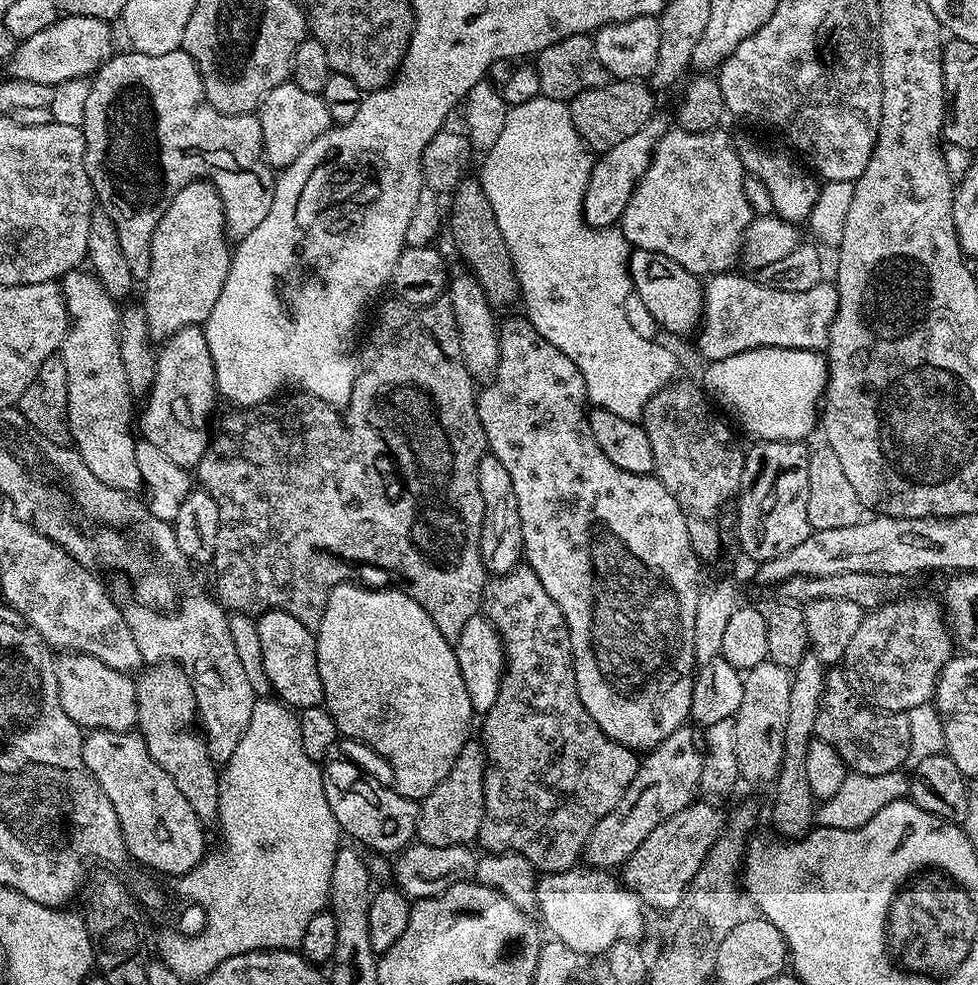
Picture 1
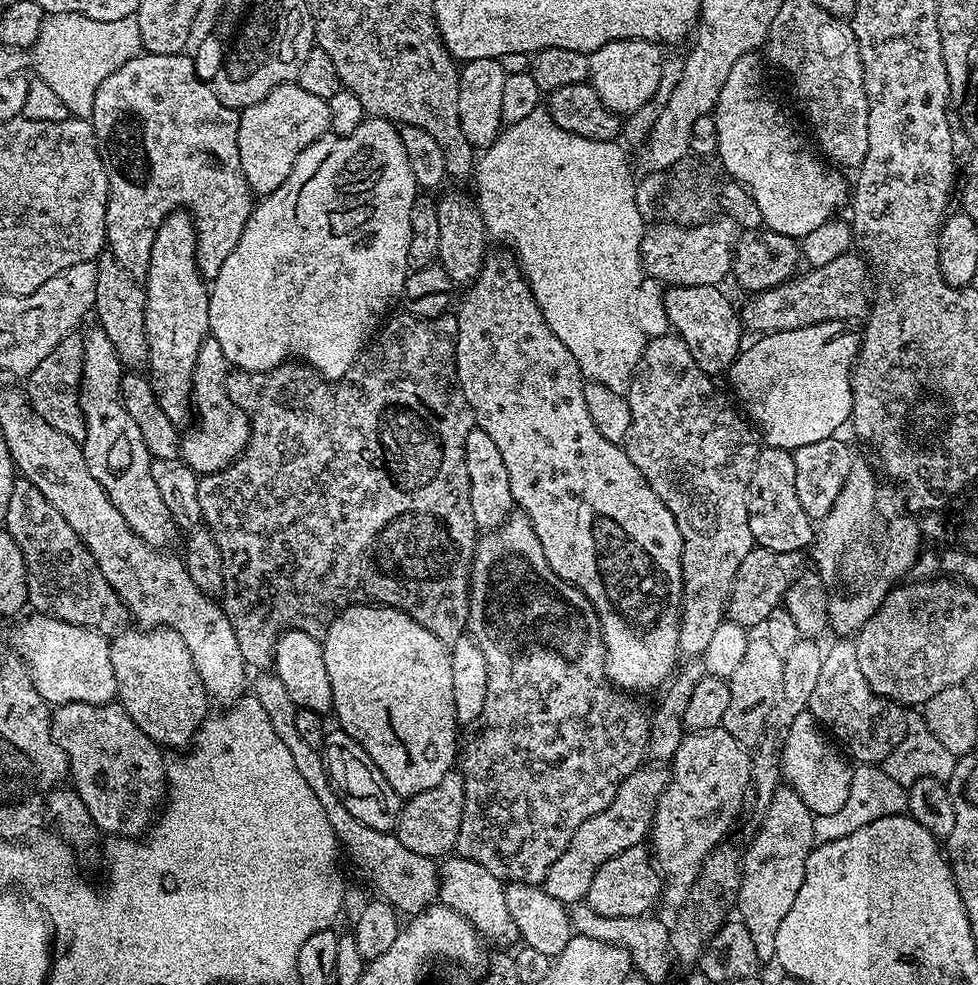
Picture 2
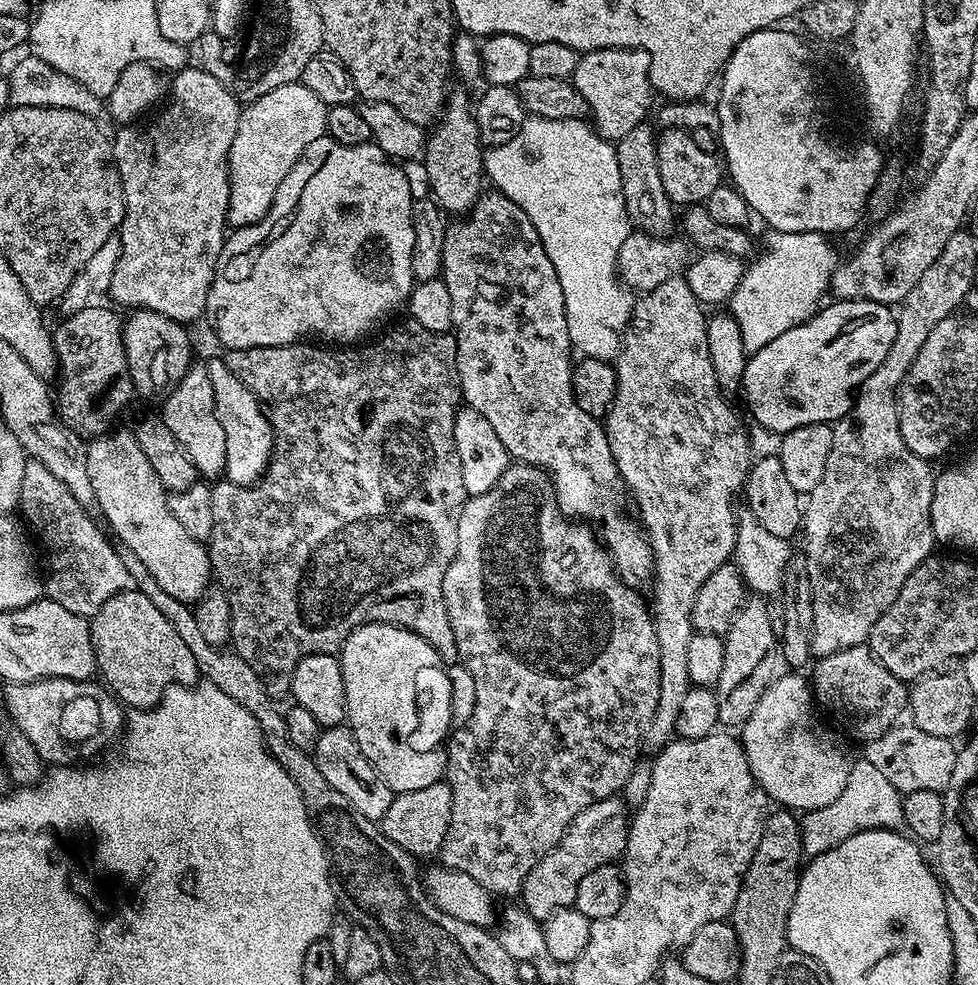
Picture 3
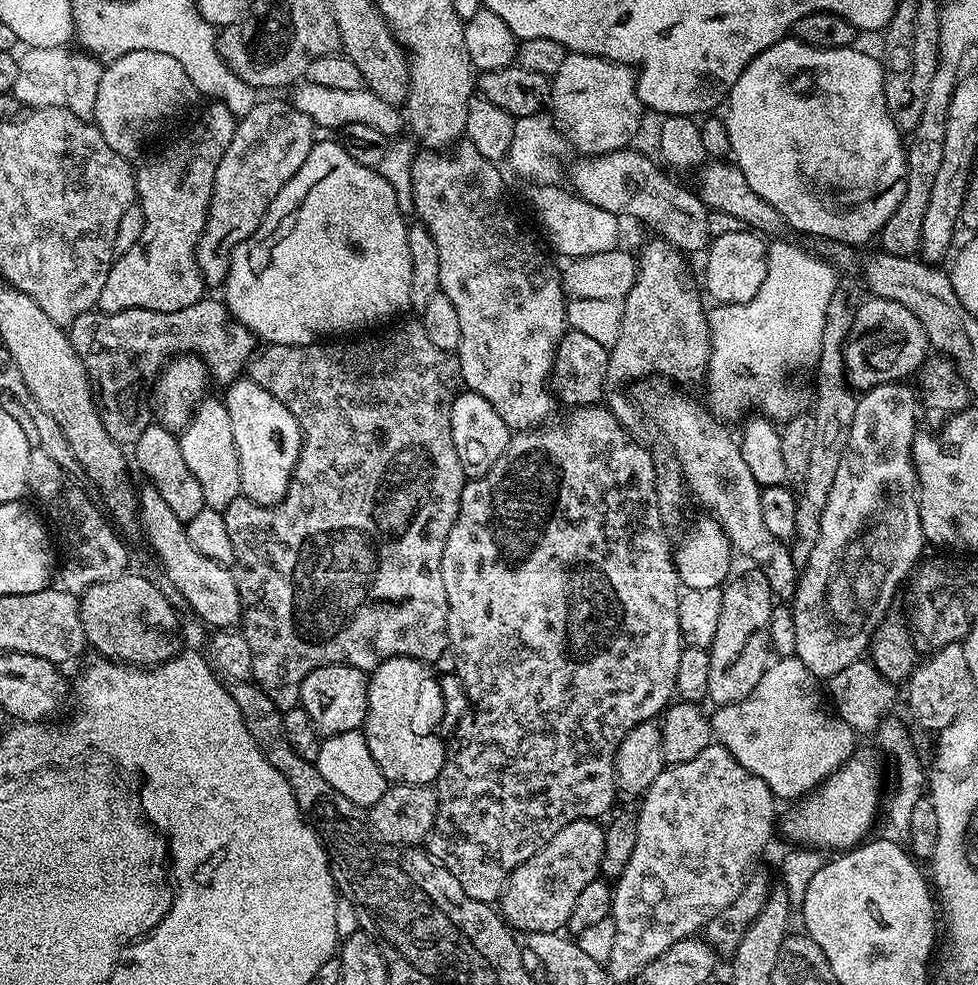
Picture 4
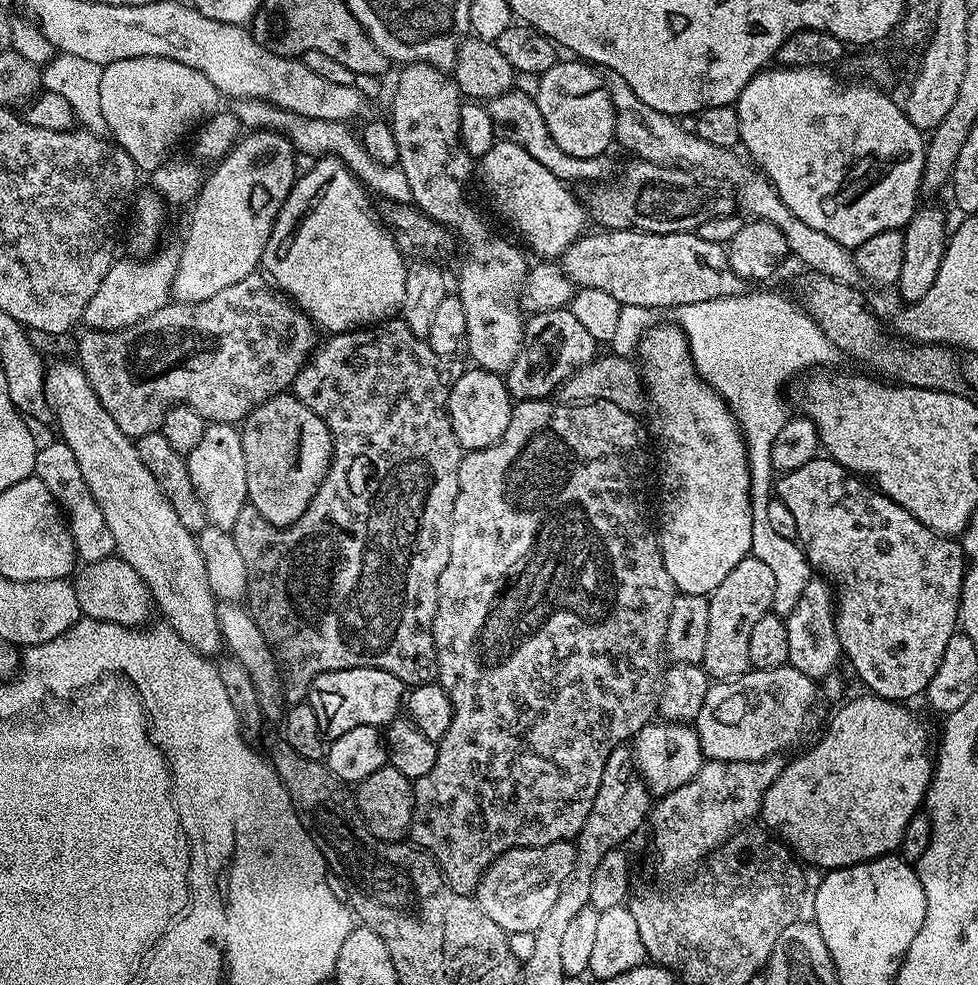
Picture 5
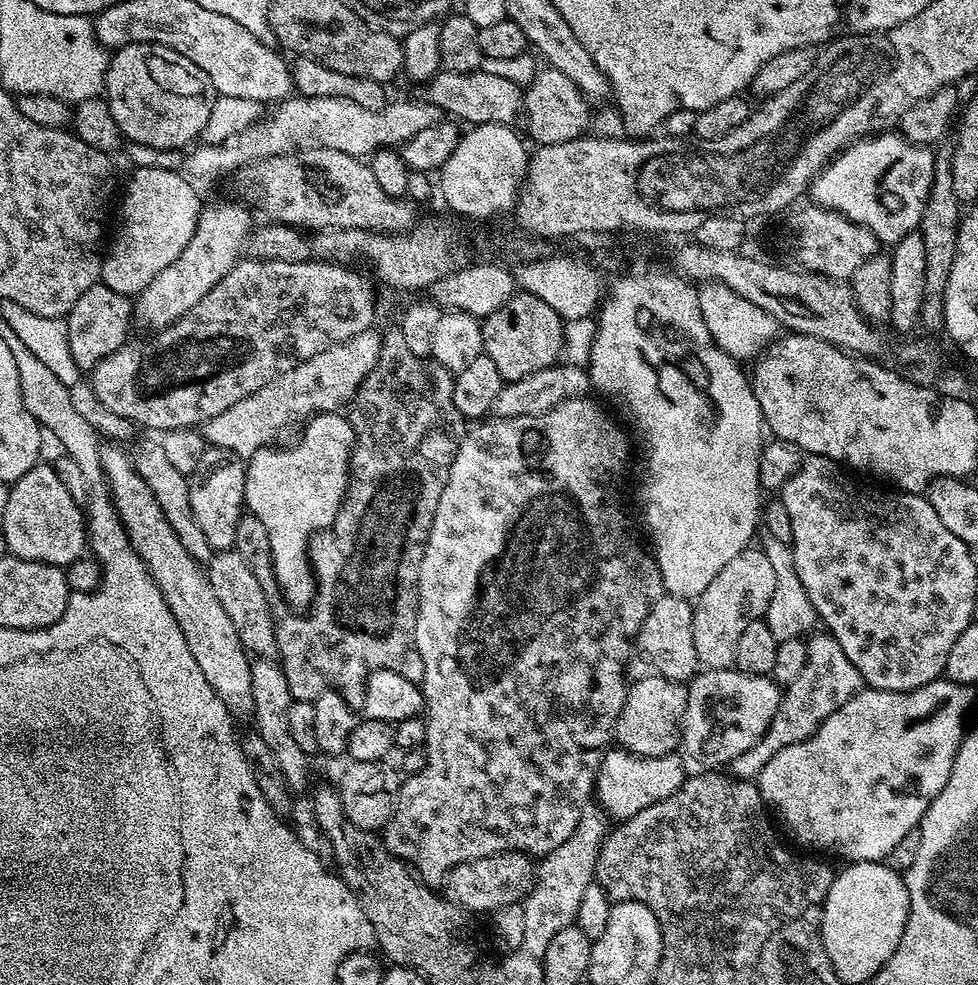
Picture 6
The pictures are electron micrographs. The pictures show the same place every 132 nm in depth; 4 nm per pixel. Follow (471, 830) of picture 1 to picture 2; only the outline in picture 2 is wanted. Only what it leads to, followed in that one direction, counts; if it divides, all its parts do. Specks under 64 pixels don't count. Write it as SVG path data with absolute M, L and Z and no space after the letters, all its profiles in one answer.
M450 770L446 778L438 782L438 786L422 790L422 794L407 797L403 801L394 834L400 839L402 846L406 846L406 850L414 850L414 854L433 858L447 857L456 847L465 802L466 790L462 774L458 770Z

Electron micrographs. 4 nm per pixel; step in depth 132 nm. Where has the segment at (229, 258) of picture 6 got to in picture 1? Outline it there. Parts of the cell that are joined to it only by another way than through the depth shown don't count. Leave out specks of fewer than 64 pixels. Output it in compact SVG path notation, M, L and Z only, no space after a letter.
M285 82L270 90L270 94L266 94L259 106L258 115L262 126L264 159L276 170L291 166L294 158L298 158L298 154L302 154L302 150L306 150L310 142L314 142L323 132L333 127L330 110L326 110L326 102L321 96L302 90L291 82Z

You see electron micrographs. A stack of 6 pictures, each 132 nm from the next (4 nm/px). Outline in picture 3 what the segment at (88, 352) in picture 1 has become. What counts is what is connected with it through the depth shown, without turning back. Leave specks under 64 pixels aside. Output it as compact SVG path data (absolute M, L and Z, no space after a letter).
M113 430L103 436L95 437L88 444L86 474L94 490L95 507L100 507L100 512L104 515L103 523L110 532L112 527L111 535L121 545L124 543L132 551L133 558L148 571L147 579L151 583L162 586L162 590L166 590L170 598L178 598L183 604L192 606L203 599L214 580L212 557L209 556L207 547L201 541L190 538L190 534L186 534L186 529L174 519L174 514L170 514L169 493L162 486L158 474L154 474L154 466L150 466L146 454L142 454L142 446L138 446L131 431Z

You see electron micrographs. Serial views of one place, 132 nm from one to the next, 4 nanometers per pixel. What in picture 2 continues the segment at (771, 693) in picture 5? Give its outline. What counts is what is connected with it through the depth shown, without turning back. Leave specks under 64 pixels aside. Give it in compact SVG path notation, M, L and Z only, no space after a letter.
M809 712L794 718L794 722L788 728L784 748L780 752L780 774L783 783L795 790L798 798L806 802L806 806L815 817L836 813L850 794L853 769L850 766L848 768L839 751L841 752L841 749L829 739L825 729Z

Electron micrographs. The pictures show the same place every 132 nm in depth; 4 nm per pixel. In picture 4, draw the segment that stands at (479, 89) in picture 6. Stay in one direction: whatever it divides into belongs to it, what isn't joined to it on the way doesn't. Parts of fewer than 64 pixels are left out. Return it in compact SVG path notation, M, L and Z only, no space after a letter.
M635 147L619 148L616 152L607 152L601 156L584 156L576 158L572 164L572 184L576 195L586 202L606 210L610 214L621 218L633 216L636 220L641 220L644 224L649 224L654 228L668 244L680 249L685 254L691 252L703 253L710 243L710 222L708 213L710 211L707 204L700 199L695 191L683 188L680 184L675 184L654 161L648 156L643 156L640 152L635 152Z

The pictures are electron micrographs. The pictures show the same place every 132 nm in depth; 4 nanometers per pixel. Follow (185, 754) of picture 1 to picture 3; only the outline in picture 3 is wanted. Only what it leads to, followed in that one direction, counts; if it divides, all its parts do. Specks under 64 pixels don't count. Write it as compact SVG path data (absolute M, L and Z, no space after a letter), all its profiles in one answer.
M125 590L114 594L114 598L105 602L102 610L92 615L92 645L99 675L104 675L103 683L111 689L121 705L132 710L147 710L153 708L164 696L164 691L173 684L191 686L201 679L201 674L194 662L194 654L190 654L190 646L182 642L182 637L178 635L178 630L174 630L170 618L166 618L166 614L162 614L162 610L158 610L158 606L150 602L150 598L143 590L132 591Z

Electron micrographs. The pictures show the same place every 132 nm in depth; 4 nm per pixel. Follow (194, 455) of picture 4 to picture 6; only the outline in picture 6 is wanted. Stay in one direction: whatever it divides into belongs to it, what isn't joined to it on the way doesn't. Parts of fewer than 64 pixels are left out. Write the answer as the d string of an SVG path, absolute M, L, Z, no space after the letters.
M208 447L202 454L200 469L190 478L190 506L194 506L194 518L213 553L230 552L235 549L234 538L238 534L238 522L245 515L244 474L245 457L225 448Z

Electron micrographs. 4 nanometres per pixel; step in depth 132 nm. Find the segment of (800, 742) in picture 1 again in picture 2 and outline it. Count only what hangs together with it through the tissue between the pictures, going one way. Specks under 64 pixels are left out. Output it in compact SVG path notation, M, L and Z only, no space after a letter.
M781 786L774 790L774 798L770 798L770 806L759 817L760 829L756 837L742 852L740 866L740 889L736 892L735 911L740 923L750 930L750 938L754 942L754 950L761 961L771 961L776 954L778 926L790 906L794 906L794 898L798 898L798 890L802 886L802 878L806 878L806 862L810 858L816 844L814 838L814 822L816 817L798 798L793 788Z

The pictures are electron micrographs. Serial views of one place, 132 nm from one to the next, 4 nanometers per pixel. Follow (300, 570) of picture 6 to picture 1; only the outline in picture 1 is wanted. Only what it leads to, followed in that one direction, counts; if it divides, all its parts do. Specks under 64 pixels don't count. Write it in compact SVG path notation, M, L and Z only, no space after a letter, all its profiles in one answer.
M201 325L186 326L159 345L156 353L156 373L152 389L143 401L144 409L138 412L138 432L145 440L149 440L170 462L189 470L195 469L200 459L204 457L210 443L208 419L212 416L212 407L218 401L216 391L216 375L214 374L214 358L210 354L210 345L206 342L206 334Z

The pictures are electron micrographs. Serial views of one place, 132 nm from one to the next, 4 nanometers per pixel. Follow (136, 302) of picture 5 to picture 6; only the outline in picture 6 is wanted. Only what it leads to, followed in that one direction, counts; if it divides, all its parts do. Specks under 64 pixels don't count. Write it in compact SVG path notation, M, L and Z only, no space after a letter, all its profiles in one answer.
M98 282L90 286L90 290L86 290L86 294L78 298L78 302L74 302L72 311L68 313L66 319L71 363L91 370L99 360L127 345L128 327L134 324L134 304L129 297L110 290L103 282Z

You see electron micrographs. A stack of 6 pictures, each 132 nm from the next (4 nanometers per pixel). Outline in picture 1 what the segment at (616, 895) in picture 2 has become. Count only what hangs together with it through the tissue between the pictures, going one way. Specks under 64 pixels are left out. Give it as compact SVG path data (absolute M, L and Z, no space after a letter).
M693 802L678 814L666 818L666 822L650 830L646 842L642 842L642 846L638 846L638 850L634 850L622 866L624 887L636 895L641 905L661 908L664 914L671 912L678 902L682 902L682 894L686 894L694 874L698 874L706 854L710 854L712 843L723 832L725 823L726 812L699 802Z

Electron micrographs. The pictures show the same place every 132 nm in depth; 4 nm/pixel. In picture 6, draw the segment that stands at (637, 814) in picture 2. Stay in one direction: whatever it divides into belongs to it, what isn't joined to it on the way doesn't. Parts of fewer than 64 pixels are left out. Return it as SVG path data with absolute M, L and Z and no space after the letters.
M499 852L486 858L462 862L448 874L446 895L469 914L491 914L502 906L521 903L528 897L536 878L533 861L522 852Z

